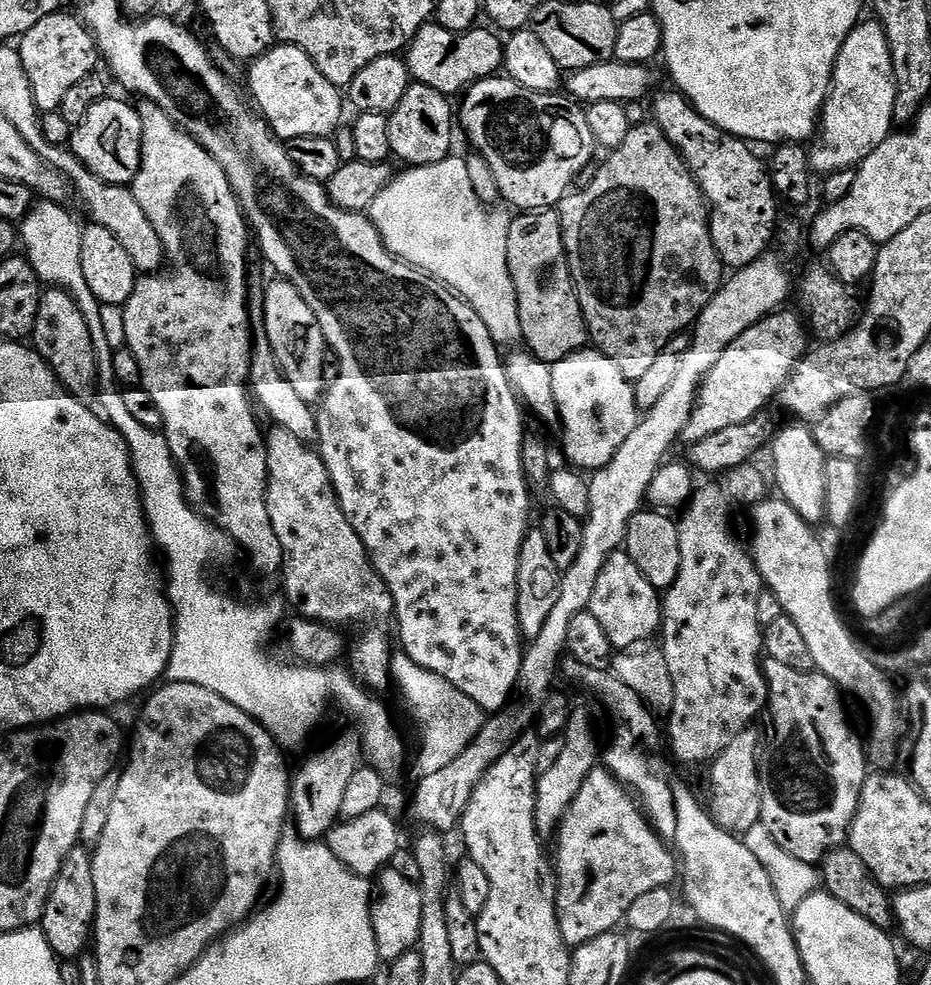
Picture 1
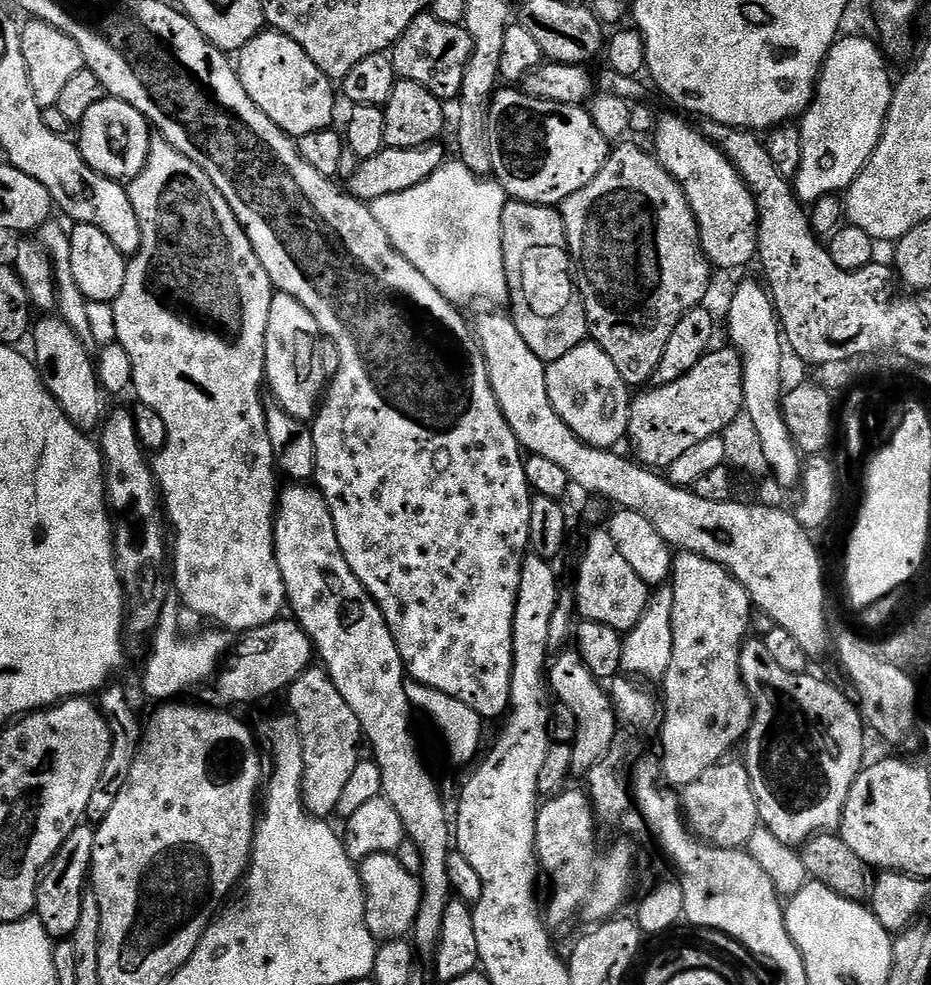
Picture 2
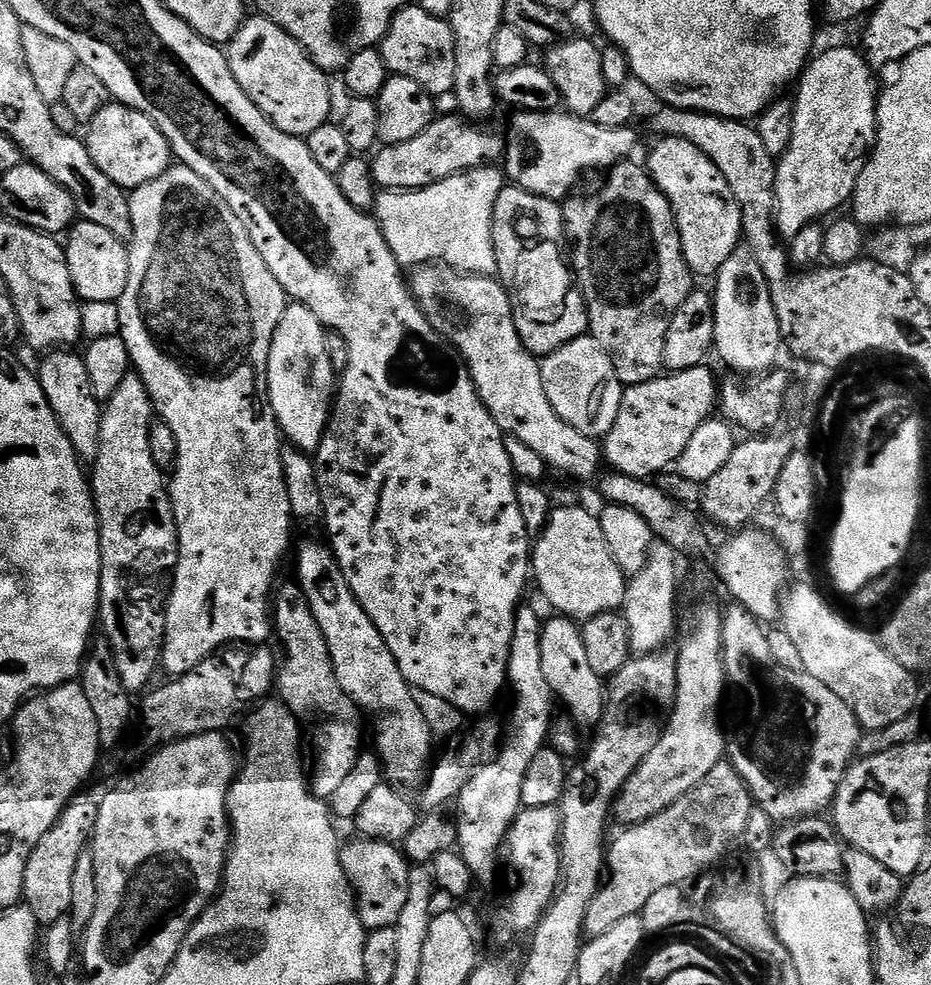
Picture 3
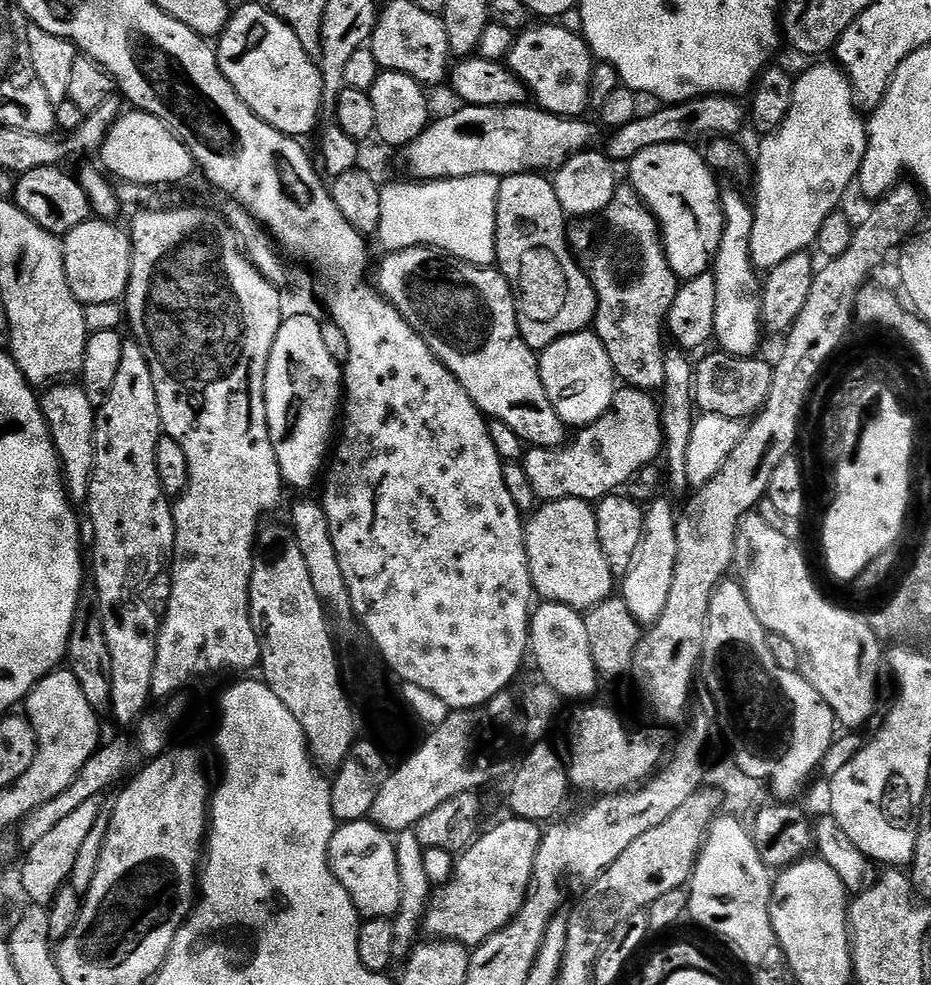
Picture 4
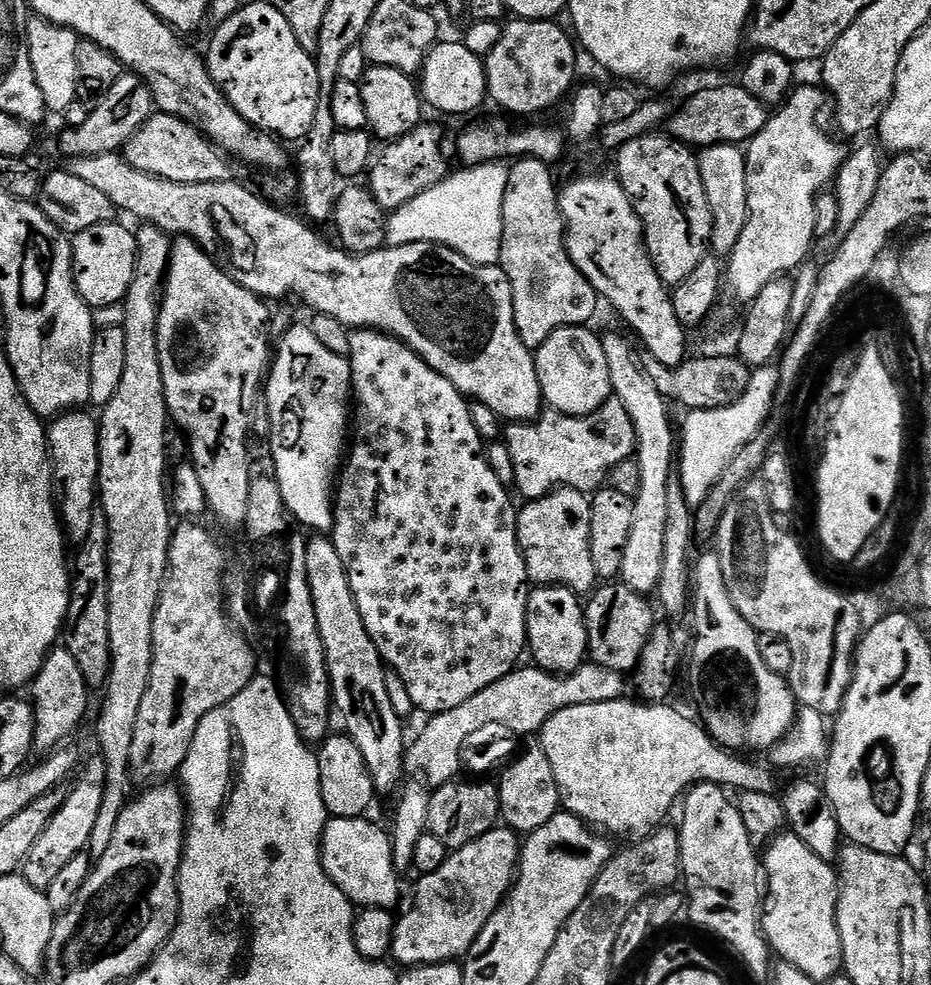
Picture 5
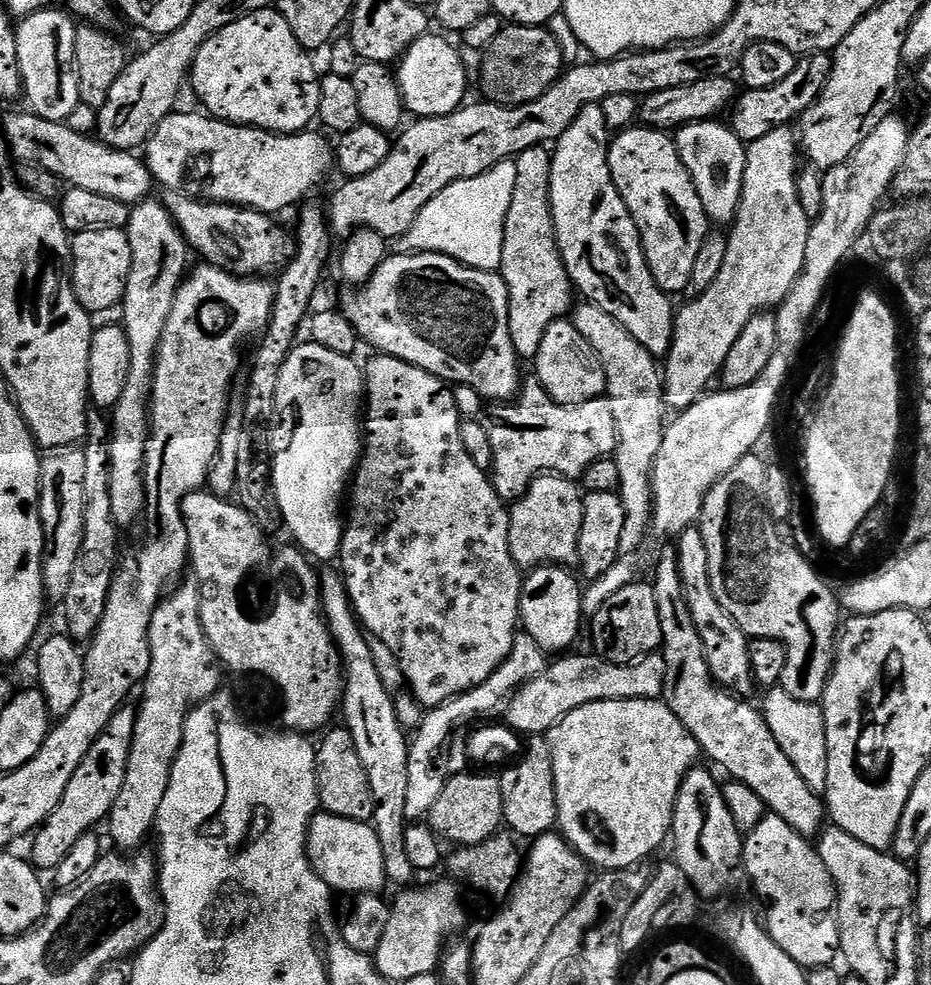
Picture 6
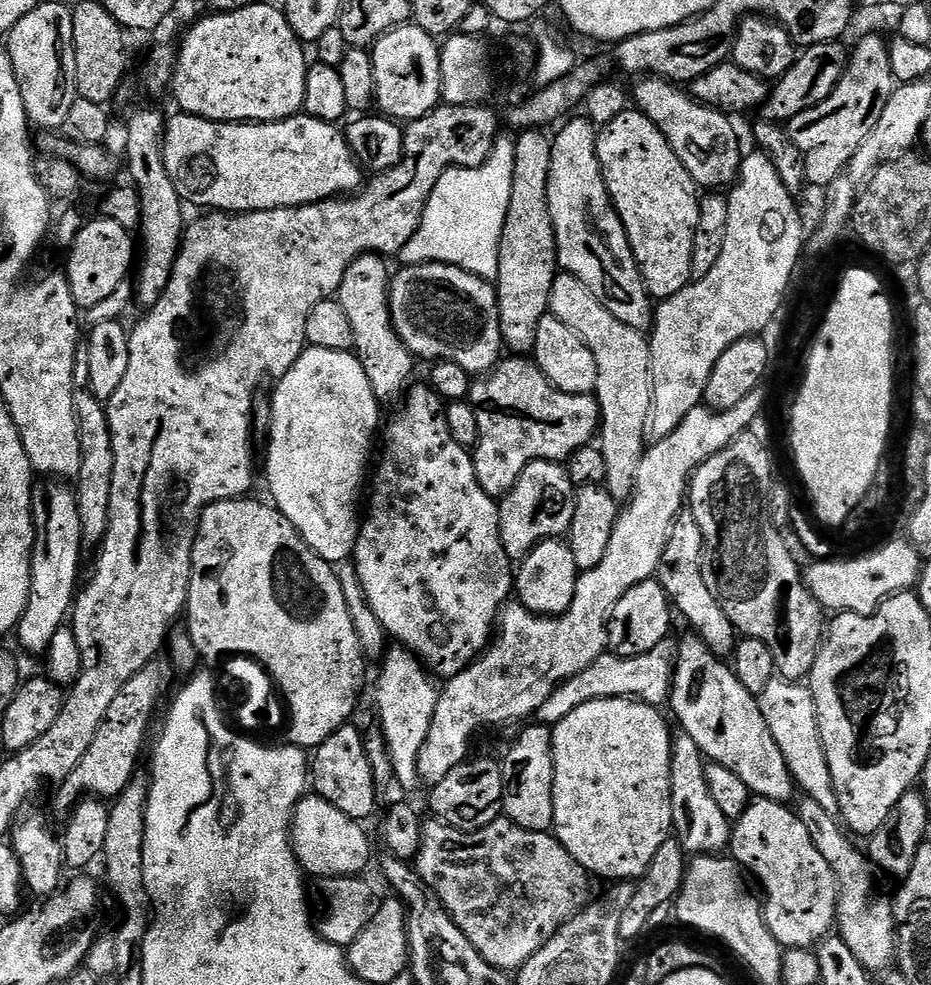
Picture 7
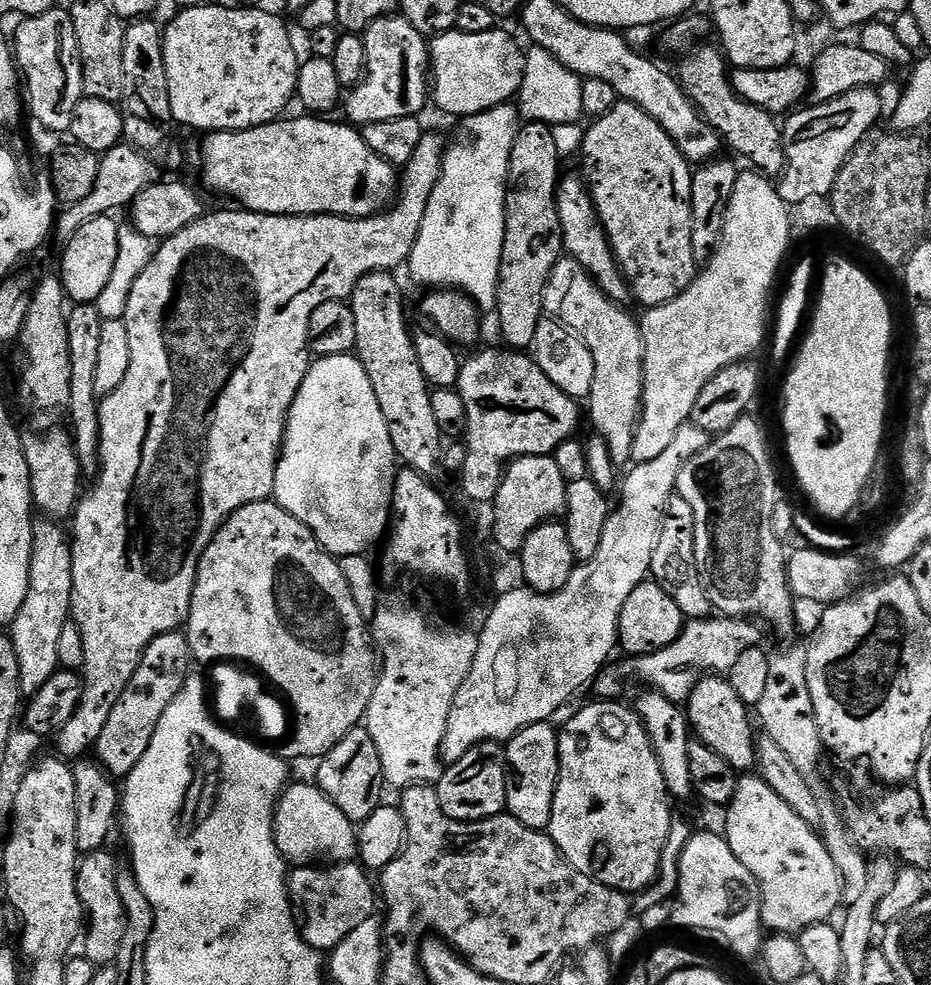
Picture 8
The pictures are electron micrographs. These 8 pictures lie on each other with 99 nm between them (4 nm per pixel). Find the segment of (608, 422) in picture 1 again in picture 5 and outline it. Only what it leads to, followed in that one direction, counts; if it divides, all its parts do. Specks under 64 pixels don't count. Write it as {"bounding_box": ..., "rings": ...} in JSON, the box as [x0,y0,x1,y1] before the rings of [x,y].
{"bounding_box":[535,326,613,416],"rings":[[[577,326],[575,328],[559,328],[542,342],[542,346],[535,349],[536,373],[540,389],[544,395],[545,405],[551,411],[561,416],[589,416],[596,412],[613,395],[610,366],[606,366],[606,350],[604,341],[591,332],[591,327]]]}

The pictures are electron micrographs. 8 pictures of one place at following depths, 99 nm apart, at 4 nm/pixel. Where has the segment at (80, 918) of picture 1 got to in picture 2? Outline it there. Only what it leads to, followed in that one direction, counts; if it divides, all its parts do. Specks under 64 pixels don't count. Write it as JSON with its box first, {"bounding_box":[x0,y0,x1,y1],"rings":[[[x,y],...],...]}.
{"bounding_box":[35,822,95,941],"rings":[[[84,822],[80,823],[68,835],[66,842],[62,842],[58,854],[54,854],[52,861],[44,868],[44,875],[40,877],[36,891],[35,915],[42,922],[42,926],[46,926],[53,941],[67,940],[72,937],[74,930],[78,930],[82,898],[86,891],[86,881],[92,870],[92,847],[95,837],[95,827]]]}

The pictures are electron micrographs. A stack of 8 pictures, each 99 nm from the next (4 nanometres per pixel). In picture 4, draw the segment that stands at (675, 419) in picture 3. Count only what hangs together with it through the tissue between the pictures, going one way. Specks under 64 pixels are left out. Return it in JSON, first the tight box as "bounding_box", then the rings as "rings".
{"bounding_box":[522,387,664,502],"rings":[[[617,387],[608,412],[598,422],[579,429],[573,440],[571,437],[558,448],[529,447],[522,463],[537,501],[578,498],[599,502],[628,485],[638,470],[655,465],[664,450],[664,430],[657,397],[652,396],[643,388]]]}

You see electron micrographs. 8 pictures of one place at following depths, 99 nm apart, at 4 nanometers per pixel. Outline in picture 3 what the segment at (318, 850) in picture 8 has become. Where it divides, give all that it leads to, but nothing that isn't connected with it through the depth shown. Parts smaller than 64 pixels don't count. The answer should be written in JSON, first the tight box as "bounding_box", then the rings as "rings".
{"bounding_box":[340,839,410,932],"rings":[[[355,839],[341,847],[340,861],[356,897],[360,921],[364,923],[368,932],[395,928],[399,914],[406,906],[410,861],[397,845],[387,844],[381,840]]]}

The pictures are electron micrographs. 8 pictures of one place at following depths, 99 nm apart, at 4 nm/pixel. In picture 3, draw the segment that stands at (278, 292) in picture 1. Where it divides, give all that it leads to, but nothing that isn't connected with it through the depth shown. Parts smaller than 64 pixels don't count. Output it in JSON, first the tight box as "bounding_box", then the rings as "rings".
{"bounding_box":[268,303,338,454],"rings":[[[289,303],[288,309],[282,314],[282,322],[278,322],[278,330],[274,330],[274,342],[270,346],[270,362],[268,363],[268,400],[272,403],[272,409],[276,415],[276,423],[279,424],[283,439],[291,447],[301,448],[302,451],[312,454],[315,453],[324,437],[324,431],[328,428],[328,417],[332,415],[334,407],[334,393],[338,388],[338,374],[331,368],[329,355],[326,352],[326,329],[320,320],[309,308],[297,304]]]}

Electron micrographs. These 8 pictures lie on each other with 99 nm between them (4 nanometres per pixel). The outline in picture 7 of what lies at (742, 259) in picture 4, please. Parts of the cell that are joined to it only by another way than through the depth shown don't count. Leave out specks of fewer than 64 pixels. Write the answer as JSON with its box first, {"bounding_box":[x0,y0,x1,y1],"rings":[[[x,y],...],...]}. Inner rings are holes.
{"bounding_box":[635,76,740,190],"rings":[[[649,76],[635,81],[635,107],[650,118],[662,130],[666,142],[678,154],[682,166],[690,174],[690,178],[701,189],[724,190],[735,185],[740,174],[740,136],[725,113],[702,104],[695,96],[671,80],[662,80],[659,76]],[[685,92],[685,93],[684,93]],[[728,184],[728,185],[727,185]]]}

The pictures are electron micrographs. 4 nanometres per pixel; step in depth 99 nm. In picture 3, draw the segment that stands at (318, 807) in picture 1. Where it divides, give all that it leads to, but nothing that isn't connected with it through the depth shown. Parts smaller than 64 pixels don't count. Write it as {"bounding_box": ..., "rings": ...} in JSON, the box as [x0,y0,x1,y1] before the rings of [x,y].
{"bounding_box":[270,583,362,802],"rings":[[[281,583],[275,589],[274,603],[270,608],[274,617],[275,639],[280,639],[280,644],[284,647],[274,688],[277,693],[280,691],[279,699],[283,704],[292,711],[306,732],[308,727],[308,732],[312,735],[310,787],[319,800],[328,802],[360,757],[362,716],[354,701],[344,693],[342,686],[338,686],[326,638],[306,602],[304,591],[300,589],[299,583],[291,583]]]}

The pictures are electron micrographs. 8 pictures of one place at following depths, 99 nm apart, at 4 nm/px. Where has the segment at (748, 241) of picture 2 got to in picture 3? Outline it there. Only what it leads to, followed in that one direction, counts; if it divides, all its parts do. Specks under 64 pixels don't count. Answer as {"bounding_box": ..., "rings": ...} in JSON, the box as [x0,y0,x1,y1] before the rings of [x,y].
{"bounding_box":[646,136,744,277],"rings":[[[665,136],[655,143],[646,159],[646,167],[674,210],[678,234],[682,238],[682,254],[693,277],[715,277],[726,258],[737,252],[742,244],[744,227],[738,202],[734,202],[734,194],[730,194],[730,186],[722,170],[718,170],[718,166],[714,166],[698,146],[694,146],[694,142]]]}

